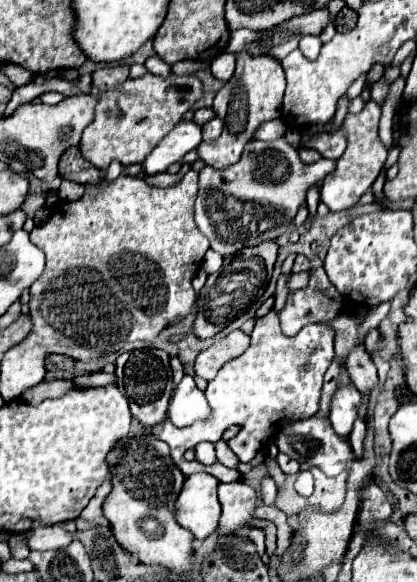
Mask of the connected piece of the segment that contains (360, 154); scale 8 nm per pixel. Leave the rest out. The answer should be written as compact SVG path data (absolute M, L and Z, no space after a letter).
M369 100L363 112L347 114L343 122L347 132L347 150L337 160L337 168L321 184L321 202L325 202L331 212L341 212L345 208L355 206L379 176L383 162L387 158L387 148L379 142L379 136L377 136L379 118L381 118L381 110L375 100Z

